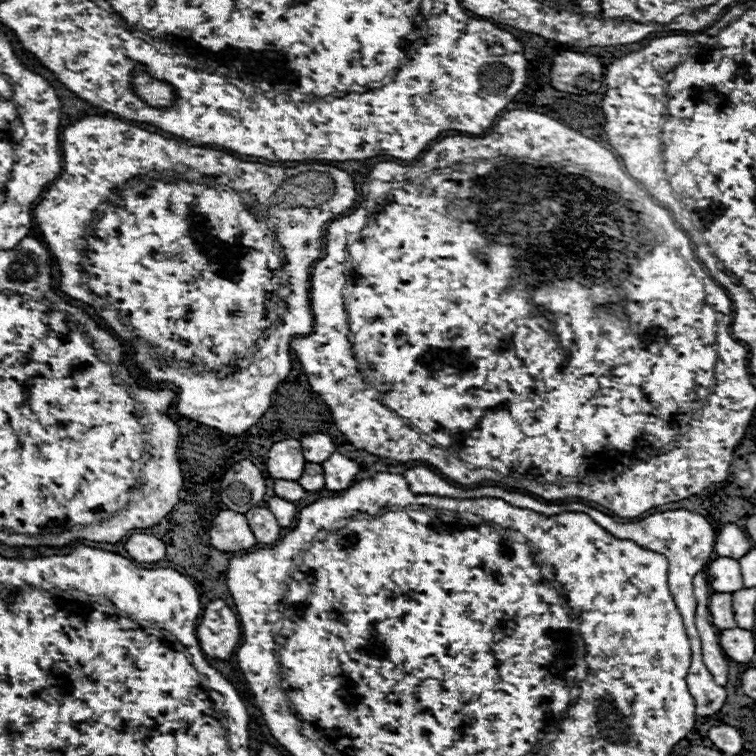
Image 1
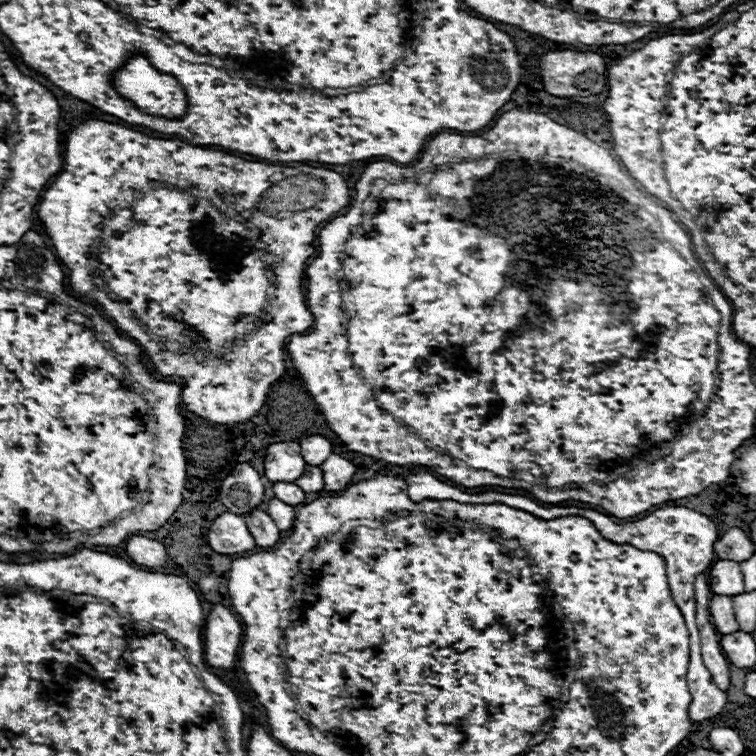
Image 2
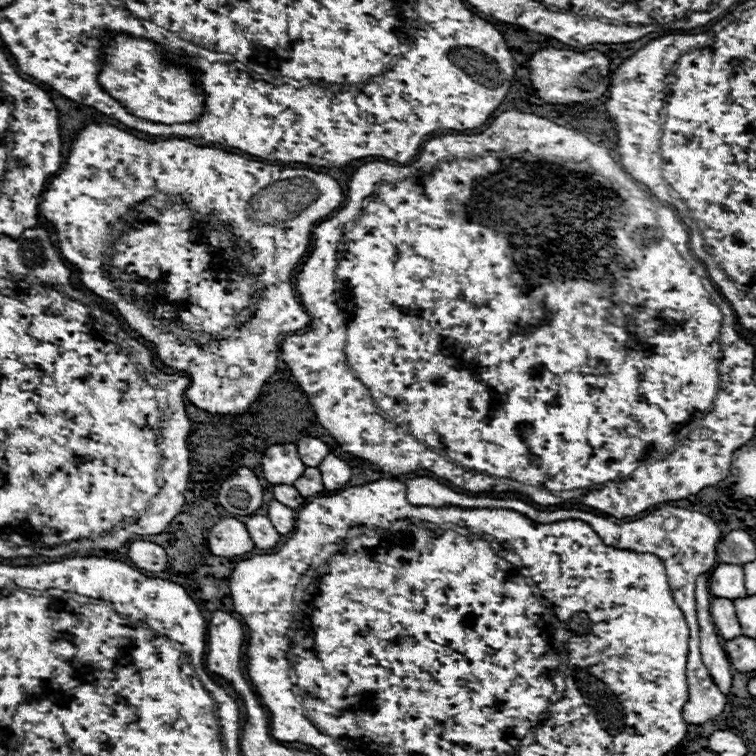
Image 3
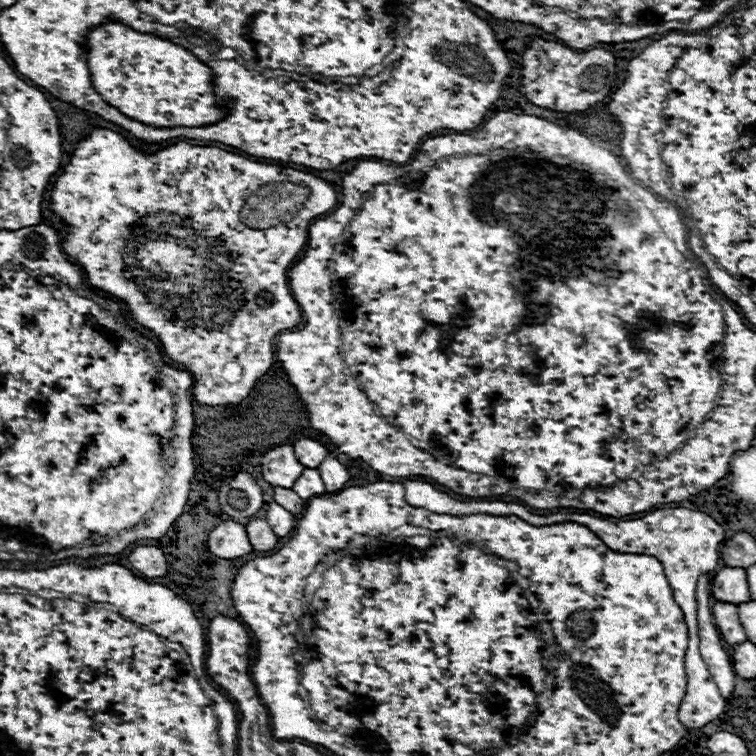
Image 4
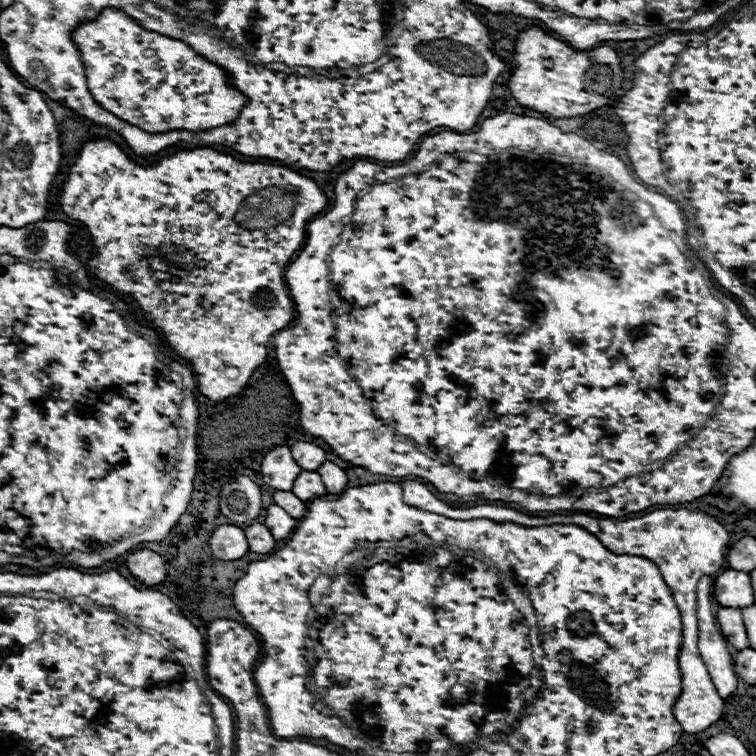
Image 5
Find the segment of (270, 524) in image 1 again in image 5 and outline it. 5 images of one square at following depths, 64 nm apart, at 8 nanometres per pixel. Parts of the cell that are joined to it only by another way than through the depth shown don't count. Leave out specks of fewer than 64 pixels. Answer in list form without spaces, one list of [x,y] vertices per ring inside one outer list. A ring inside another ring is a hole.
[[[260,522],[250,524],[244,532],[246,532],[246,540],[248,540],[248,546],[250,546],[250,552],[268,554],[276,546],[276,540],[270,534],[270,530]]]

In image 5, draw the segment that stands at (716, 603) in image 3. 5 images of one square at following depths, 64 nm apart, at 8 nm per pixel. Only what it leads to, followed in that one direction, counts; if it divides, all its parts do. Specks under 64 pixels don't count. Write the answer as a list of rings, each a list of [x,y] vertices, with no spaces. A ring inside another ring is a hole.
[[[720,606],[716,612],[716,620],[726,642],[730,642],[738,650],[742,650],[742,646],[750,646],[744,622],[742,622],[742,612],[738,608]]]

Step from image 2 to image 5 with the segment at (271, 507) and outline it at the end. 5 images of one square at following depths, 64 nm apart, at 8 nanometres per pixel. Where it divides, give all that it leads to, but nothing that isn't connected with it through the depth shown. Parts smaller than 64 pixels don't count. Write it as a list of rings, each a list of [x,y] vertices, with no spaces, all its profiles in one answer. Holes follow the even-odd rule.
[[[272,504],[266,508],[266,520],[264,524],[274,534],[274,540],[284,540],[294,532],[294,526],[298,526],[298,520],[292,518],[286,510],[282,510],[278,504]]]

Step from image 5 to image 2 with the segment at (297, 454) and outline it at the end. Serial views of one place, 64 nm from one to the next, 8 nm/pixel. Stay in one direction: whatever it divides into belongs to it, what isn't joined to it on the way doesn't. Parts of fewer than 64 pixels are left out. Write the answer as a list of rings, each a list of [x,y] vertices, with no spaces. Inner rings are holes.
[[[320,434],[302,438],[300,440],[300,448],[302,448],[304,462],[312,464],[312,466],[320,466],[332,454],[332,444]]]

